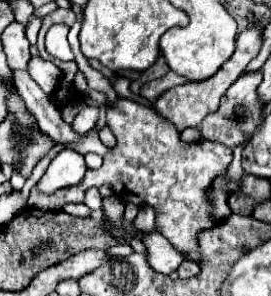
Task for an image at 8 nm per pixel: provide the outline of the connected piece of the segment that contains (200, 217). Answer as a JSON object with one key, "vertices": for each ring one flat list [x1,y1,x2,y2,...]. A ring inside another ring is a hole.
{"vertices":[[119,99,115,105,107,107,107,125,117,137,117,151,109,151,103,157,103,165,95,171,87,171,83,181,71,187,63,187,53,195,45,195,37,189,31,191,27,205,57,211,65,203,81,203,83,195,91,187,99,187,103,183,113,185,114,191,123,200,151,205,155,209,155,231,169,239,169,243,189,261,201,263,197,235,205,229,215,227,211,221,211,205,207,191,213,185,213,179,225,175,233,149,223,143,213,141,195,141,183,143,179,131,167,121,161,119,153,111,153,107,135,103,131,99]]}

